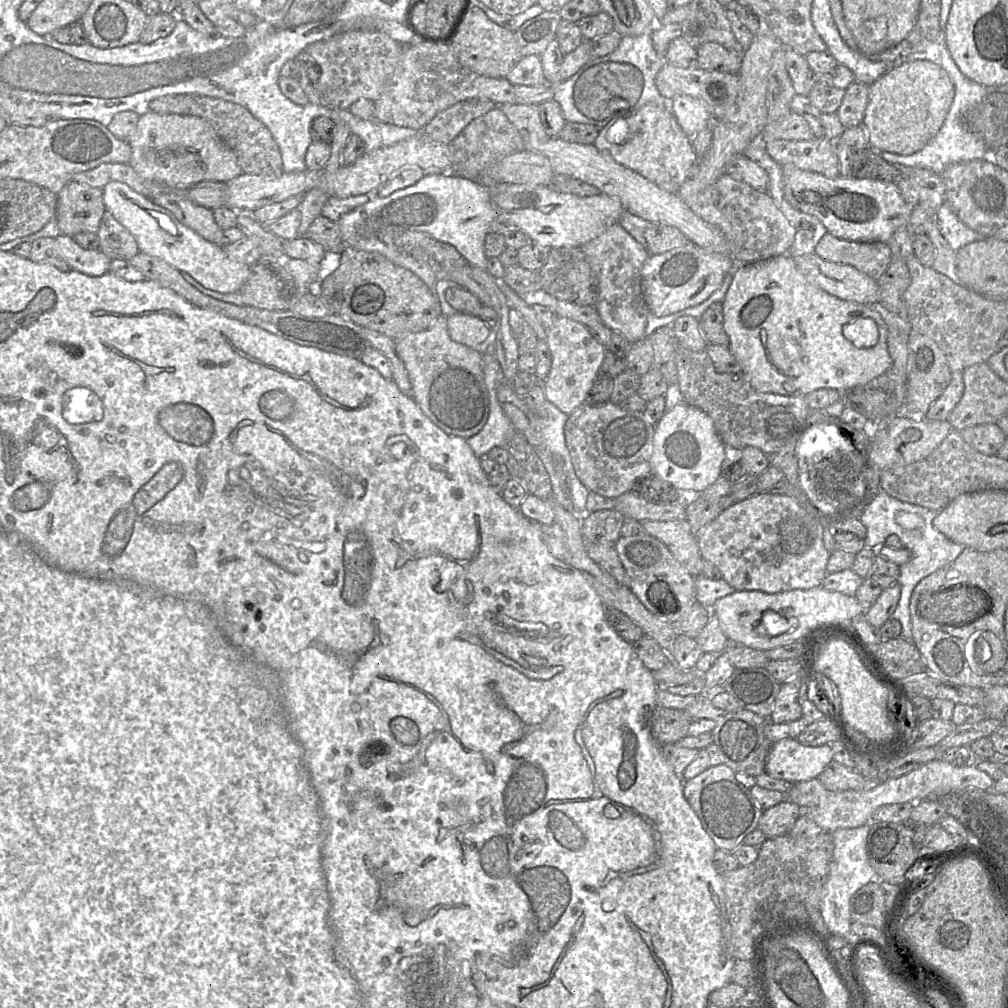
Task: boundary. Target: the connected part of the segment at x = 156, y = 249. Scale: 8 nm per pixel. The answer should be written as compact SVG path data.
M118 181L107 183L102 188L102 191L106 210L134 236L140 253L160 258L179 271L189 274L205 288L220 293L238 292L248 280L252 265L230 259L223 250L223 246L207 241L195 231L182 224L170 211L156 205L151 198L136 192L125 183Z

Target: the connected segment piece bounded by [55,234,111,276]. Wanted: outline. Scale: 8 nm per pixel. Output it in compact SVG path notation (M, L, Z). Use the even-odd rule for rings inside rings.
M59 235L55 238L60 252L68 262L71 270L89 276L101 276L109 272L111 259L100 249L85 250L81 248L71 236Z

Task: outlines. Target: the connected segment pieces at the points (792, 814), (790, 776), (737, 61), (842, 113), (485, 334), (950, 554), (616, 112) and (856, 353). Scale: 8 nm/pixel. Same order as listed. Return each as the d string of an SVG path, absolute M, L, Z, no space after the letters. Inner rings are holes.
M785 798L782 802L763 811L757 828L767 838L787 835L801 813L800 806Z
M784 738L772 743L764 772L797 783L817 778L832 760L830 744L805 746L796 738Z
M707 42L697 49L698 67L725 73L738 73L741 67L741 53L728 50L720 43Z
M854 82L845 89L843 100L836 112L845 128L862 123L869 100L869 86L865 83Z
M456 312L447 317L446 325L452 340L478 350L491 335L490 328L476 315Z
M879 491L865 506L859 520L867 530L865 547L878 549L883 546L890 535L897 535L903 543L903 547L910 552L910 559L900 565L898 584L900 585L900 599L892 618L898 620L902 625L900 637L911 640L911 621L909 601L911 594L918 584L926 576L939 568L954 561L966 548L962 544L948 539L933 526L933 519L937 512L928 508L903 502L889 494Z
M650 33L639 36L622 36L618 47L610 54L592 58L573 76L553 86L553 100L562 110L566 122L592 124L609 128L619 118L636 113L651 103L667 105L655 85L655 78L665 59L653 47Z
M782 255L767 260L753 262L753 263L736 263L734 271L732 272L732 282L727 290L727 293L722 301L723 307L723 327L729 337L728 348L737 360L740 373L750 383L750 385L759 392L774 393L784 396L799 396L821 389L830 388L838 391L845 391L849 388L865 384L879 375L884 374L891 367L891 357L887 345L887 325L880 315L880 313L873 309L871 304L860 304L856 302L839 299L829 293L825 292L812 282L810 282L797 268L794 258L790 255ZM858 318L873 319L879 329L878 342L868 348L857 348L843 335L843 327L851 321Z

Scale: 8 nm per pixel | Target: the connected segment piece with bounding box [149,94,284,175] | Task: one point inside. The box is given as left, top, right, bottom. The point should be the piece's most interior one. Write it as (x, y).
(257, 152)

